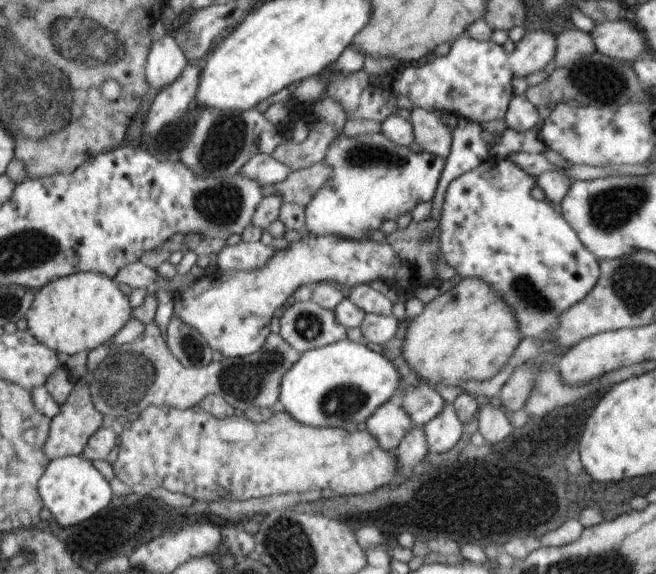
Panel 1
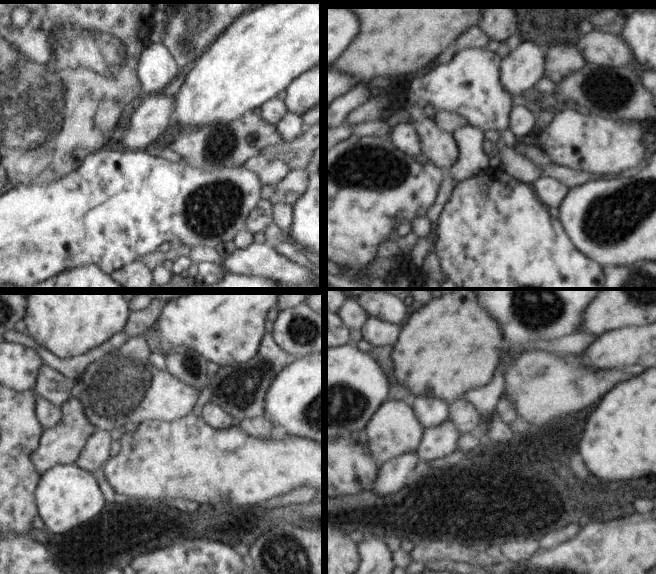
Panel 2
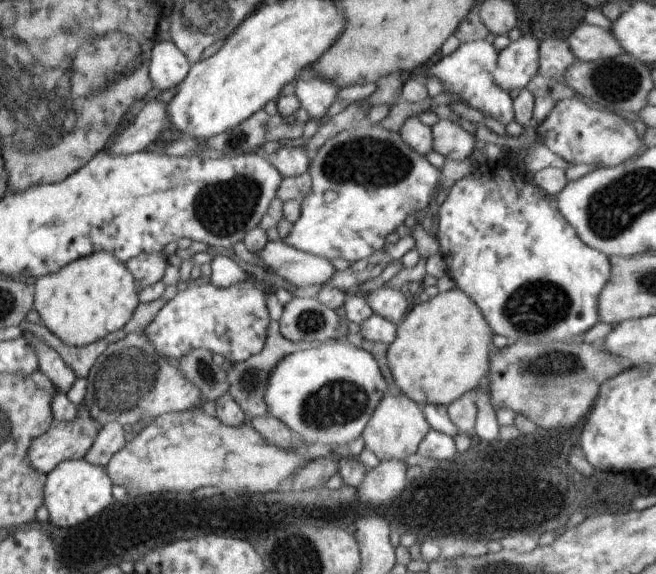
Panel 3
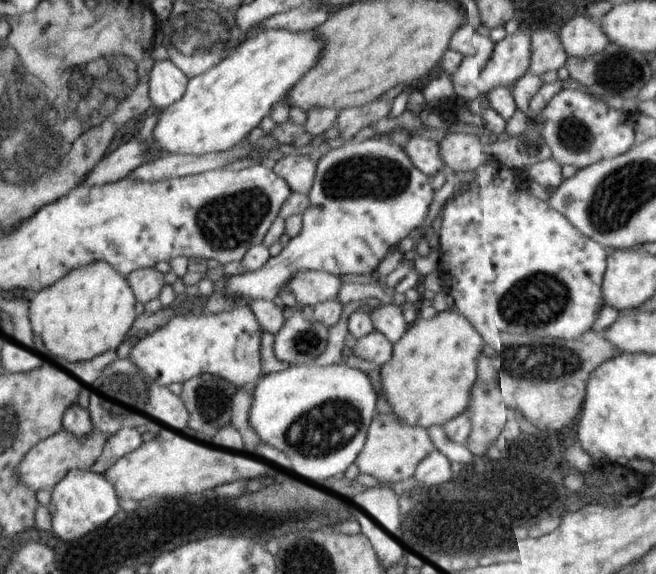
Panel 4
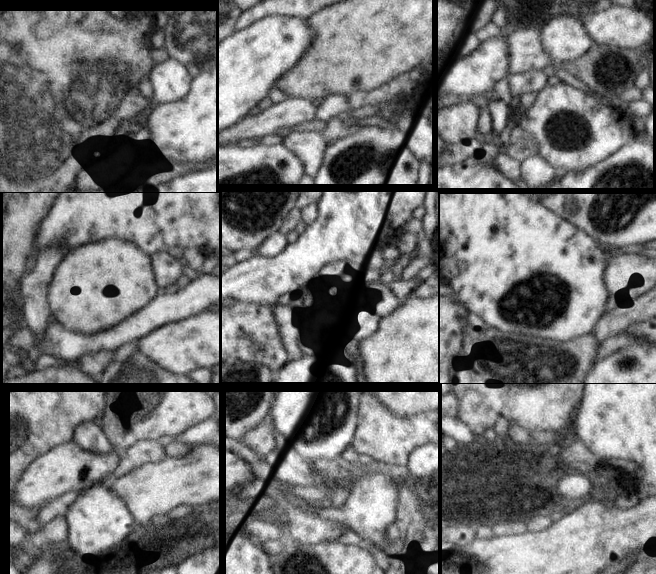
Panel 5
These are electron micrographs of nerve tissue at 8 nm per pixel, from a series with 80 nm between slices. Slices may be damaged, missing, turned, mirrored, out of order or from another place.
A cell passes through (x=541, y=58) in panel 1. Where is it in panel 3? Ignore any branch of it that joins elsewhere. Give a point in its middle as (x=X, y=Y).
(x=518, y=65)

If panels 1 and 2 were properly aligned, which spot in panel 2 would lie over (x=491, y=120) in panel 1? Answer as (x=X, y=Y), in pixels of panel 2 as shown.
(x=490, y=128)

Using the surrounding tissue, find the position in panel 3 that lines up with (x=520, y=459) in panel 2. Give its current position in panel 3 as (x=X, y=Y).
(x=520, y=456)

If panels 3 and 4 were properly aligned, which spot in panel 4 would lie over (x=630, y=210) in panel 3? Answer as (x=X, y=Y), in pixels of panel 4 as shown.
(x=625, y=204)

